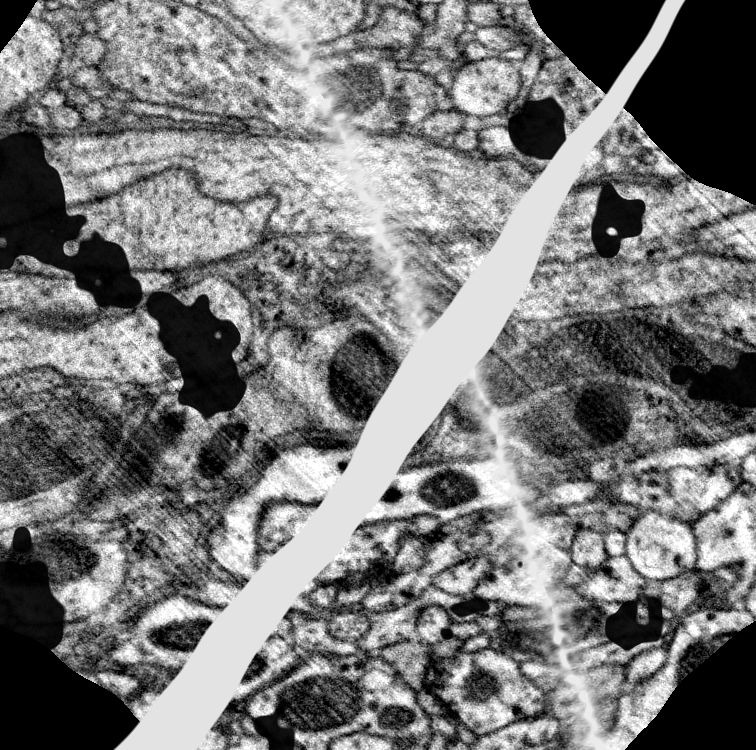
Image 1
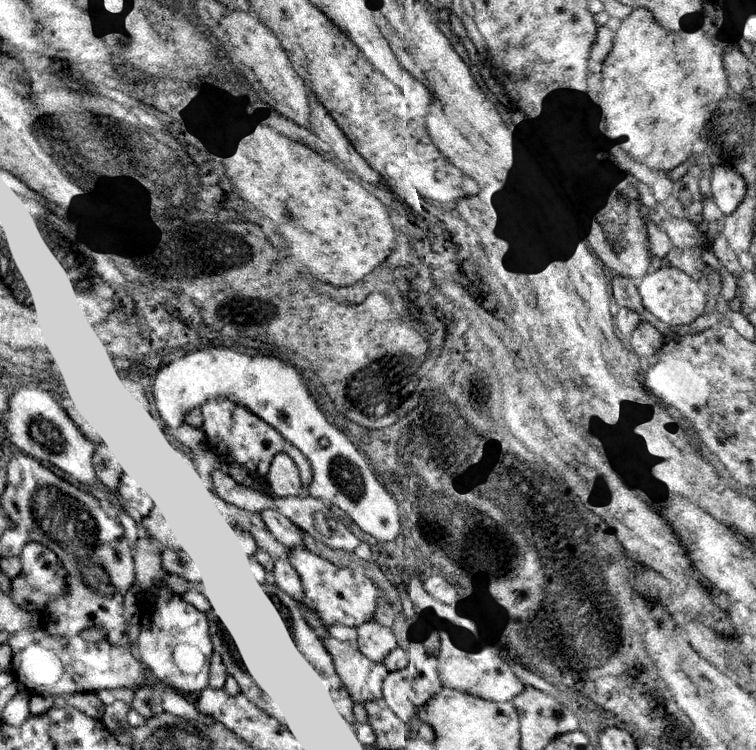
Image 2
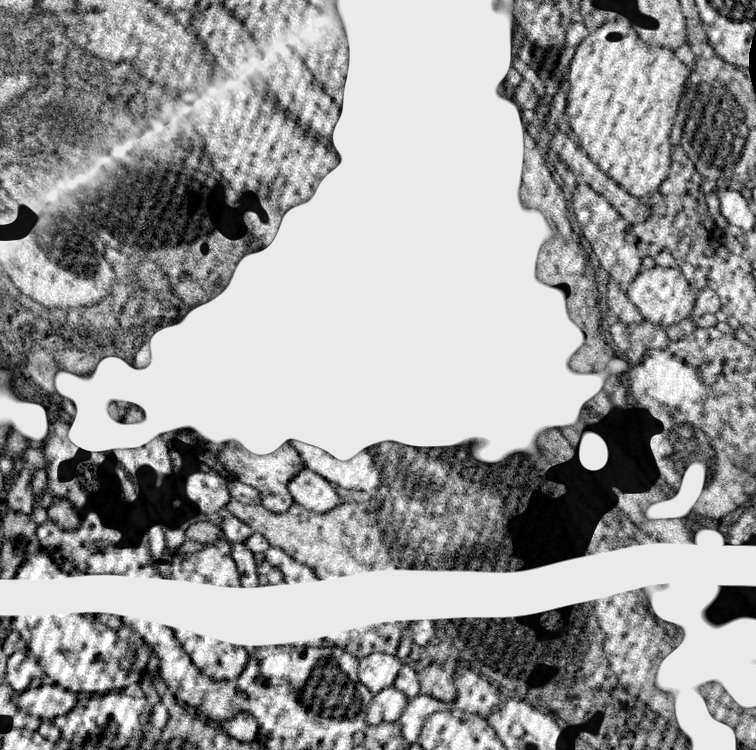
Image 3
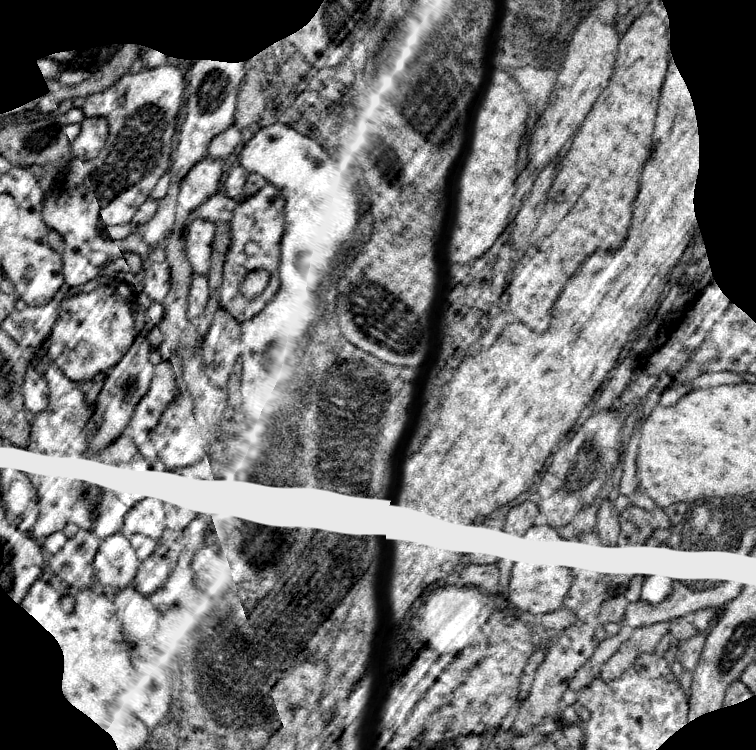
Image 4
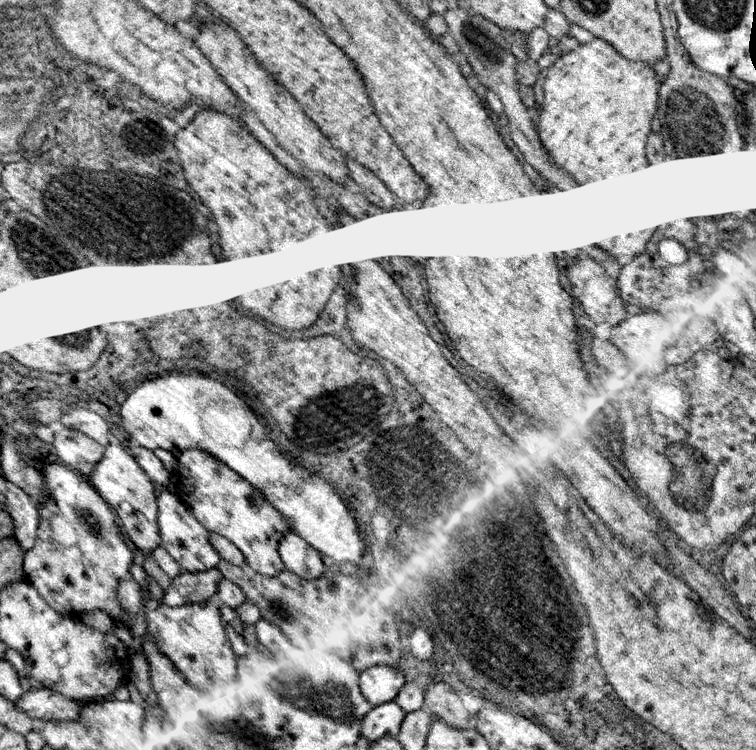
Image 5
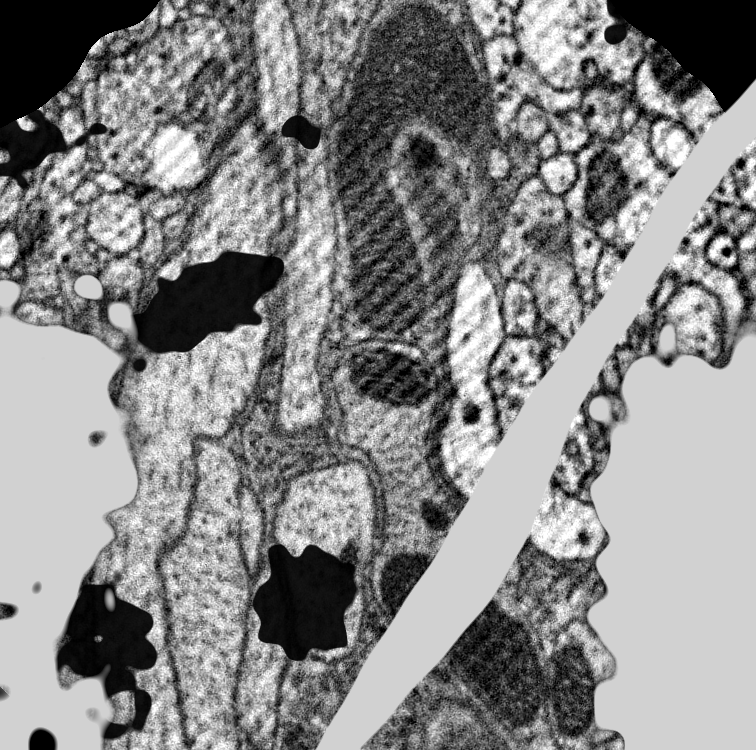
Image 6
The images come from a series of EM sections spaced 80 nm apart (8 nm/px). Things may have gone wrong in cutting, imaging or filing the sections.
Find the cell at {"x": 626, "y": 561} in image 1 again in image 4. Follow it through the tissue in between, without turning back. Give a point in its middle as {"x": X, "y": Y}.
{"x": 97, "y": 503}

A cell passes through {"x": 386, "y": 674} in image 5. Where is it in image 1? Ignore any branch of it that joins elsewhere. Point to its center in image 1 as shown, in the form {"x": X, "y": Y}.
{"x": 590, "y": 551}

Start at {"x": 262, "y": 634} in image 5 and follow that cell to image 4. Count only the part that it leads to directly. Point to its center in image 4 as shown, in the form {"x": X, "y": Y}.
{"x": 163, "y": 387}

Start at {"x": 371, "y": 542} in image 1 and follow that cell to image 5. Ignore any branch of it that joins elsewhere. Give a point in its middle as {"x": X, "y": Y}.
{"x": 224, "y": 503}

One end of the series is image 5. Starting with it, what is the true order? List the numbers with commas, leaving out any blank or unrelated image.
5, 3, 6, 4, 2, 1

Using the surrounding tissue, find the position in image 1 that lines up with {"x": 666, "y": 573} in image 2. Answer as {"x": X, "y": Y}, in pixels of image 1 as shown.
{"x": 719, "y": 287}

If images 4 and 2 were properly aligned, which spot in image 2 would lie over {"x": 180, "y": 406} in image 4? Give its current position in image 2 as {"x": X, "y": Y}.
{"x": 318, "y": 579}

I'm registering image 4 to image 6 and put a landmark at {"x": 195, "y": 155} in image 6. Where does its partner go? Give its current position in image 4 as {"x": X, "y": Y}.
{"x": 429, "y": 613}

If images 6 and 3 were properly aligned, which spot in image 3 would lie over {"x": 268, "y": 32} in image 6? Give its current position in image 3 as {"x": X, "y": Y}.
{"x": 685, "y": 530}

